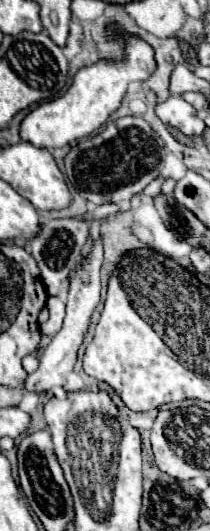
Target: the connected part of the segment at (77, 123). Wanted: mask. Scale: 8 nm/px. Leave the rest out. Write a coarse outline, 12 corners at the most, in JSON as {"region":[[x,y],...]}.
{"region":[[128,39],[126,61],[82,67],[70,89],[34,107],[20,139],[64,147],[97,132],[154,51]]}

